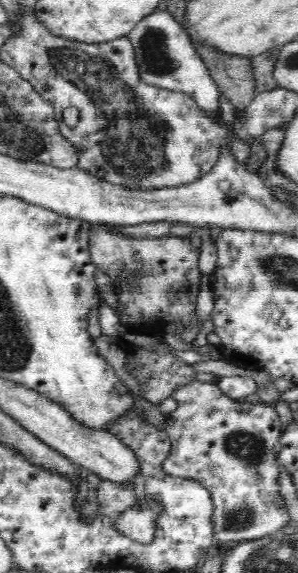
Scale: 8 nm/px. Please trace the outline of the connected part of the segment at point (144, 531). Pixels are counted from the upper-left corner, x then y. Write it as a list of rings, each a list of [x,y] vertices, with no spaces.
[[[152,496],[119,515],[115,528],[127,538],[149,545],[155,539],[156,519],[160,515],[163,515],[162,506],[159,506],[159,499]]]

